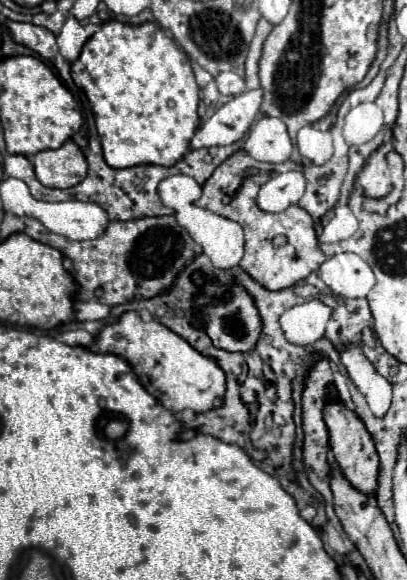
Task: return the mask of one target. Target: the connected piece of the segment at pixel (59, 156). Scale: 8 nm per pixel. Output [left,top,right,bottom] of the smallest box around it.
[33,140,87,188]

